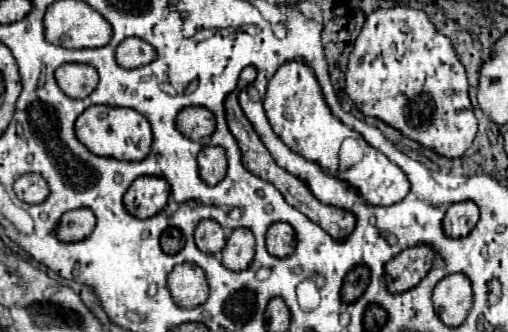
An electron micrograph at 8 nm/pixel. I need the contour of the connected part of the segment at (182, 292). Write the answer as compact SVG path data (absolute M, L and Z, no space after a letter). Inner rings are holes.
M182 263L168 275L168 289L180 307L192 309L208 299L206 273L194 263Z

